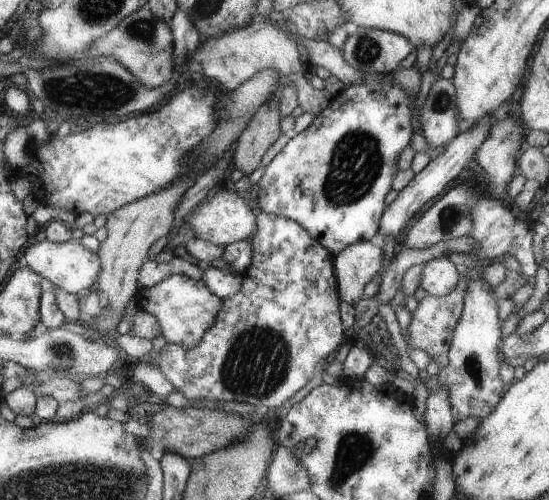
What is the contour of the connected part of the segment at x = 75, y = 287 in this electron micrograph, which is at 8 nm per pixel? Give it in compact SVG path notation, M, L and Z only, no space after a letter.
M44 240L40 243L35 241L23 255L29 269L39 274L41 278L51 281L54 287L59 287L73 295L80 295L92 288L104 268L99 253L93 253L75 240L67 242Z

